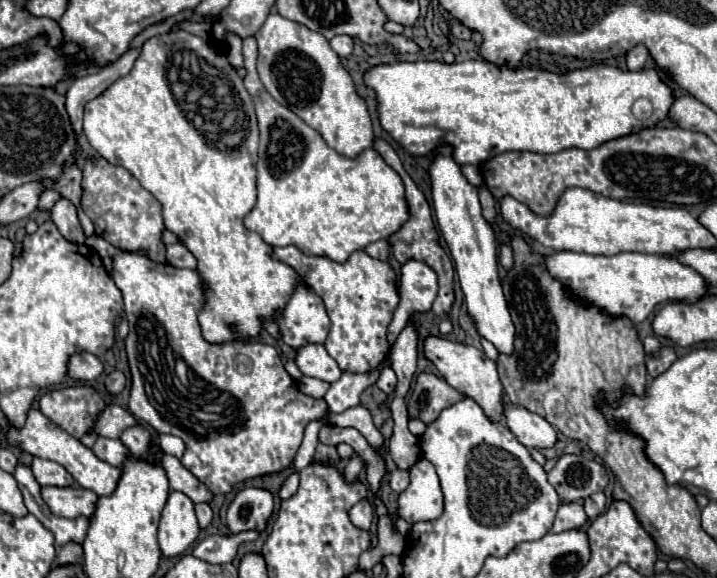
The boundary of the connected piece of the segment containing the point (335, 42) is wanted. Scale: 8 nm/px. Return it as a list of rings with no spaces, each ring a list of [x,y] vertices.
[[[335,35],[331,39],[331,47],[339,57],[347,57],[353,51],[353,39],[349,35]]]

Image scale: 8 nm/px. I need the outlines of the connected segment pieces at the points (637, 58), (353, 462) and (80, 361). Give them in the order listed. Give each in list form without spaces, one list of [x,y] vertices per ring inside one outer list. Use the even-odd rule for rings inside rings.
[[[643,45],[633,47],[627,53],[627,69],[629,71],[641,71],[645,67],[645,63],[647,63],[647,57],[649,57],[649,53],[647,53],[647,49]]]
[[[351,457],[345,465],[345,471],[343,471],[343,477],[347,483],[355,483],[359,479],[359,473],[363,469],[363,461],[359,457]]]
[[[87,351],[71,355],[69,365],[67,365],[67,375],[71,379],[75,379],[75,381],[93,381],[101,373],[103,373],[103,363],[95,355],[91,355]]]

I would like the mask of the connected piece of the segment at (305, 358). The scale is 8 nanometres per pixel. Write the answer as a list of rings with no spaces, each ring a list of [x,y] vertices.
[[[309,343],[295,349],[295,363],[307,377],[315,377],[327,383],[333,383],[341,377],[339,365],[321,343]]]

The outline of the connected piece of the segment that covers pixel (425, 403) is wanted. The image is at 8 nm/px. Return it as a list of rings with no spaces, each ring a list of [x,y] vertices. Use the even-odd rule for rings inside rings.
[[[421,373],[417,377],[417,385],[407,401],[409,419],[421,419],[425,425],[433,423],[437,415],[463,399],[463,393],[455,391],[445,379],[429,373]]]

